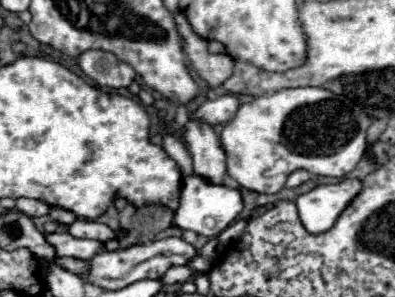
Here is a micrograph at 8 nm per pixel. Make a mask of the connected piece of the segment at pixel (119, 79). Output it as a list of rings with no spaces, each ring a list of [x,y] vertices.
[[[88,50],[78,58],[82,72],[92,78],[98,86],[108,88],[128,88],[136,78],[136,72],[130,64],[120,62],[110,52],[102,50]]]

